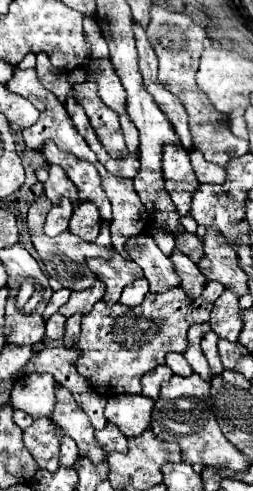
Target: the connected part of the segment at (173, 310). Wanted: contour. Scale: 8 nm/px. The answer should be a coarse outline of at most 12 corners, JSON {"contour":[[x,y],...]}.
{"contour":[[223,284],[179,286],[135,308],[97,302],[81,322],[77,372],[101,396],[185,352]]}

